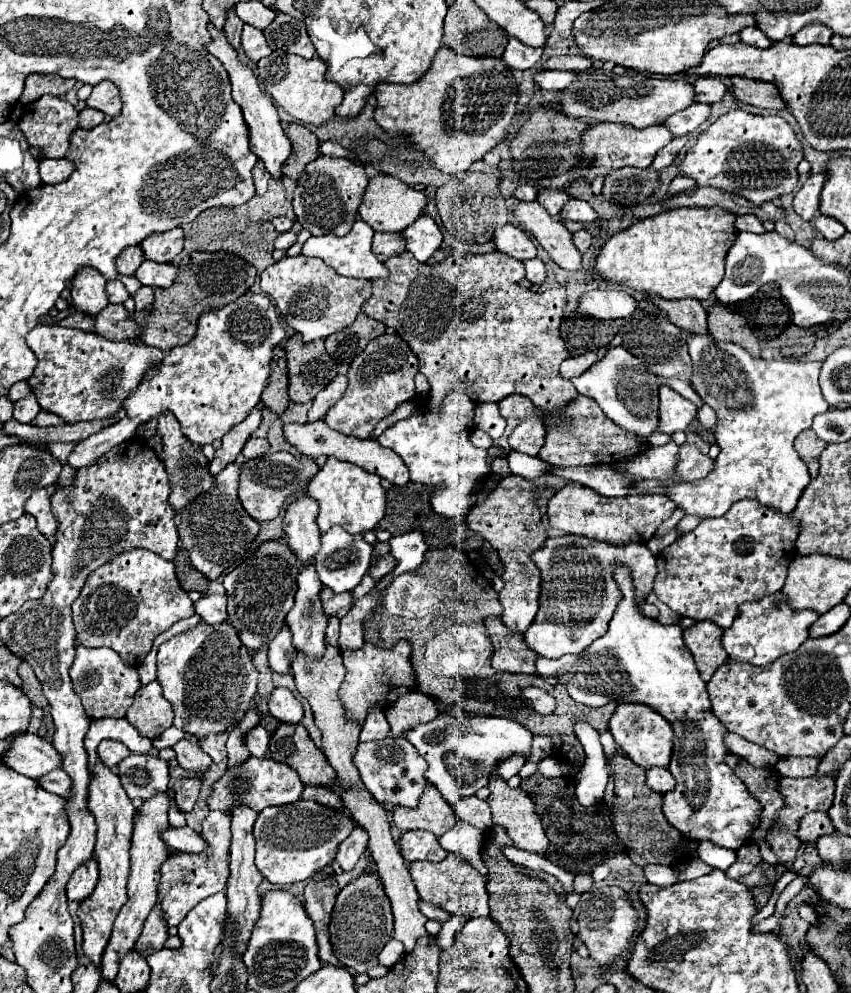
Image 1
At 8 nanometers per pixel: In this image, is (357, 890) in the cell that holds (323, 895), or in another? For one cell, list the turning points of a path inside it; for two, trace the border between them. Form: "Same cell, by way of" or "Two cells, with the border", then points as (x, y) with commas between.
Two cells, with the border (340, 889), (328, 927), (332, 949), (335, 956), (339, 959), (340, 965)

